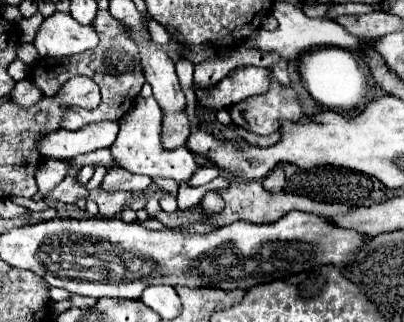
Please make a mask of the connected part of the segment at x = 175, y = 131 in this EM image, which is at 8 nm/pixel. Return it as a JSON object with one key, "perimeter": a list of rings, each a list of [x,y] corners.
{"perimeter":[[[174,112],[174,114],[164,114],[162,118],[162,146],[166,150],[174,150],[186,144],[190,134],[190,122],[186,112]]]}

